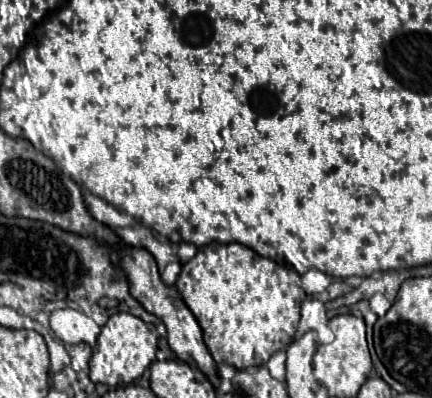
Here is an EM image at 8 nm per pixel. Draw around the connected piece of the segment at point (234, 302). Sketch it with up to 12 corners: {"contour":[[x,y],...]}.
{"contour":[[238,242],[182,264],[176,288],[212,358],[262,366],[292,344],[296,270]]}

